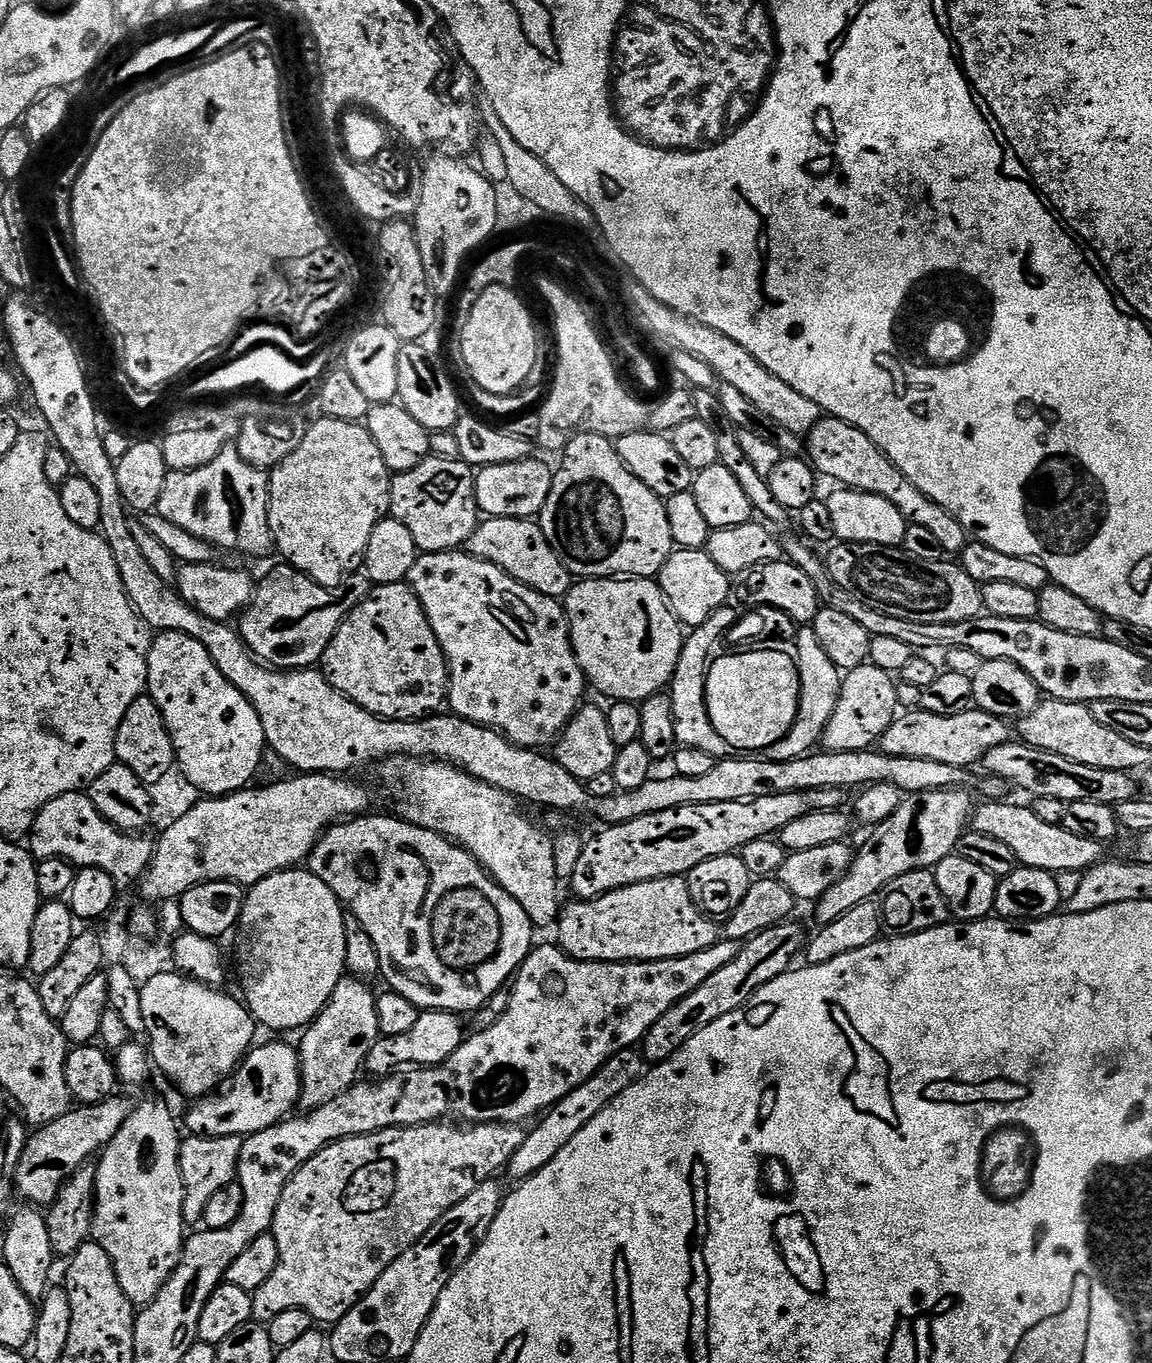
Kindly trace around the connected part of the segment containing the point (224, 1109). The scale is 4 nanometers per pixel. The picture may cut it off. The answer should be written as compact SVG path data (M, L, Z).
M288 1044L253 1047L219 1090L201 1096L182 1120L194 1136L253 1136L279 1124L300 1103L300 1054Z

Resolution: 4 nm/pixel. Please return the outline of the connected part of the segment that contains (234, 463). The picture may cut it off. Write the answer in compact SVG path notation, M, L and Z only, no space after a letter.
M229 446L214 462L206 462L198 470L169 471L158 511L174 526L190 530L190 534L210 542L217 550L264 556L274 548L268 521L268 478L265 469L250 466L234 446Z

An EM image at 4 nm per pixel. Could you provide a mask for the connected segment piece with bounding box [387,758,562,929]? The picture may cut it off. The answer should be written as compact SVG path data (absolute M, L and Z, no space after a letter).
M392 758L387 761L388 776L400 783L400 812L399 815L410 824L417 824L446 836L454 844L465 848L469 854L480 863L485 872L506 890L526 910L533 925L537 929L548 928L557 923L562 907L560 900L560 884L556 881L556 848L549 833L543 827L539 828L522 807L521 801L508 792L498 790L481 780L475 780L461 768L453 764L446 764L439 760L425 760L423 758Z

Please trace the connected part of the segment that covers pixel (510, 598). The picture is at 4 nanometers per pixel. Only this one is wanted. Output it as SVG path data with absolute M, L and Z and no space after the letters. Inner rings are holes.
M457 550L455 552L425 552L417 555L414 566L410 570L407 583L410 585L412 592L422 602L422 610L438 638L438 642L444 651L444 657L448 663L448 695L446 704L455 715L461 716L463 720L469 720L475 724L481 724L487 728L492 728L495 732L500 732L507 736L513 744L519 748L543 749L543 744L551 745L553 741L563 732L569 720L576 715L576 709L581 707L585 699L584 688L586 681L584 672L578 666L578 658L572 649L572 639L568 629L568 615L564 613L563 603L555 596L543 596L538 594L533 588L527 588L522 582L510 578L498 566L494 566L485 560L479 560L469 556L467 551Z

